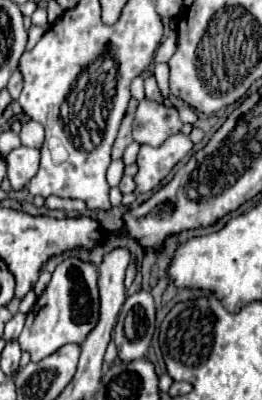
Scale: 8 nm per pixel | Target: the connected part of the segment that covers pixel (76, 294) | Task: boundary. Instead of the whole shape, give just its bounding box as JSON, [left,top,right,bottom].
[19,256,99,362]

